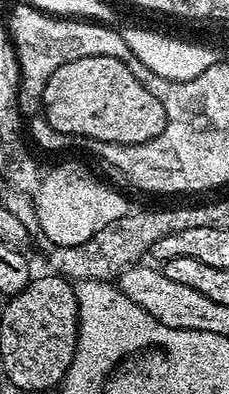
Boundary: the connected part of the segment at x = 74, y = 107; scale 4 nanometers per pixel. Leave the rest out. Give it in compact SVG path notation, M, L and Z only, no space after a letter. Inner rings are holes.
M91 55L87 59L71 59L47 79L41 107L45 120L71 139L106 141L116 145L142 145L155 139L165 126L163 103L119 59L107 55Z

